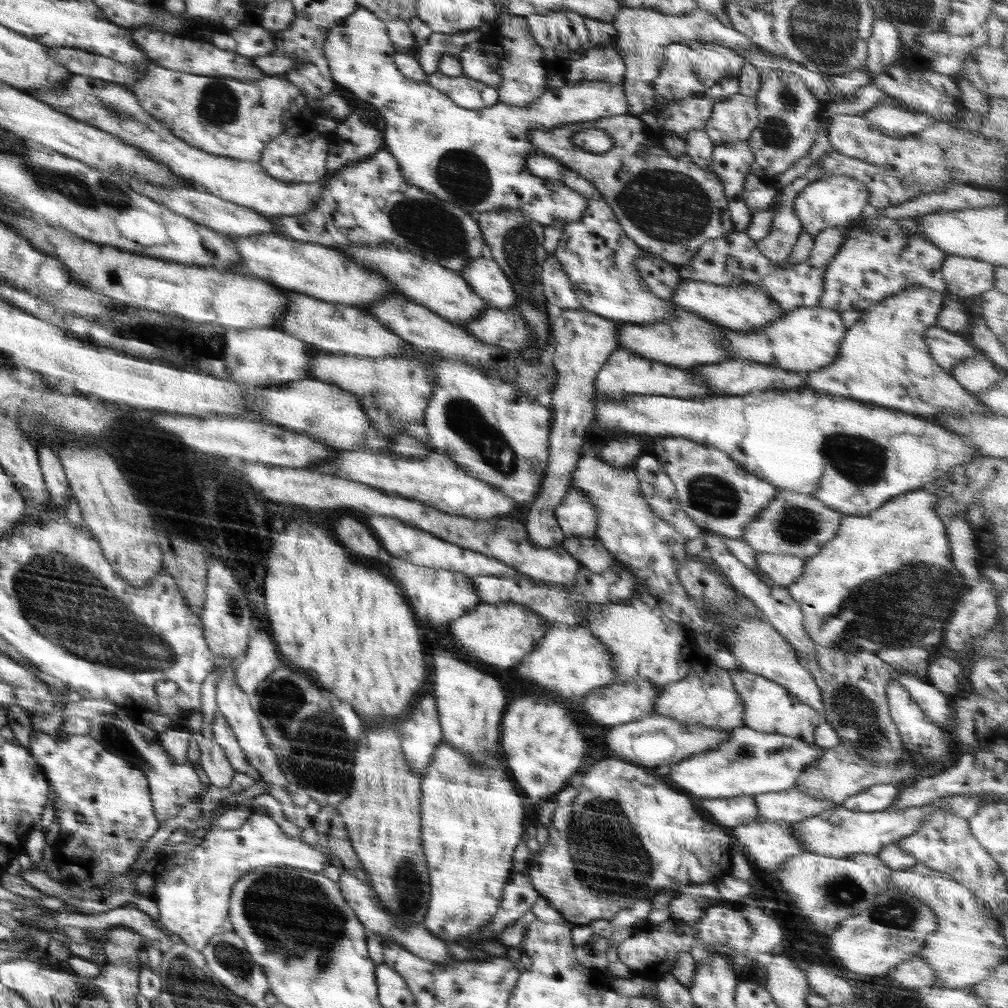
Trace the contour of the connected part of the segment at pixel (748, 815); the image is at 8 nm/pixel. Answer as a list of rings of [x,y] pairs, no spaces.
[[[753,796],[736,798],[714,798],[702,800],[702,812],[706,819],[722,826],[740,826],[758,818],[758,807]]]

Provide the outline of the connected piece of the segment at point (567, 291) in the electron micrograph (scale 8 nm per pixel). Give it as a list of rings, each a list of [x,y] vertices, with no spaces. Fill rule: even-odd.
[[[551,255],[546,258],[541,269],[541,284],[544,297],[554,306],[560,307],[562,311],[581,309],[576,299],[576,290],[570,285],[568,278],[561,270],[557,259]]]

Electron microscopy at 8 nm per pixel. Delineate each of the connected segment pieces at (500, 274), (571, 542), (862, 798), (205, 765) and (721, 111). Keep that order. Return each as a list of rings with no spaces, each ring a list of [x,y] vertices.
[[[486,258],[473,259],[464,271],[460,271],[465,282],[476,291],[489,307],[514,309],[519,302],[514,285],[502,268]]]
[[[598,536],[566,537],[561,544],[581,566],[589,568],[595,573],[602,573],[608,568],[618,567],[616,560],[608,553]]]
[[[876,784],[866,791],[854,794],[843,804],[848,810],[876,812],[888,809],[899,798],[900,787],[892,784]]]
[[[193,734],[200,747],[200,769],[205,782],[217,788],[227,788],[235,771],[227,760],[223,749],[214,741],[209,741],[202,734]]]
[[[739,92],[716,103],[705,128],[710,141],[715,145],[748,141],[758,122],[757,106],[756,97]]]

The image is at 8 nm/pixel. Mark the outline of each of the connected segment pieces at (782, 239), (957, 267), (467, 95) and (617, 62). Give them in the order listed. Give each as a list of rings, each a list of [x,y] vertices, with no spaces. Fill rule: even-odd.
[[[820,161],[810,164],[808,171],[782,188],[778,195],[778,205],[772,217],[772,229],[766,238],[755,241],[757,250],[772,264],[785,263],[791,256],[792,248],[803,234],[802,222],[794,213],[794,200],[804,188],[820,179]]]
[[[948,255],[941,274],[948,292],[958,297],[977,296],[992,290],[997,268],[977,258]]]
[[[436,71],[429,75],[427,83],[447,94],[458,106],[468,110],[485,109],[499,100],[497,89],[464,74],[453,77]]]
[[[595,45],[582,58],[570,64],[564,75],[565,84],[574,85],[582,81],[606,81],[611,85],[621,85],[626,74],[622,56],[614,50],[598,50]]]

